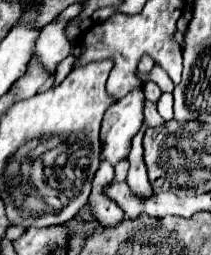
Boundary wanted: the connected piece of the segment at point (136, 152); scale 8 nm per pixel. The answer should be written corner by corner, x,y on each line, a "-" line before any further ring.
142,126
142,130
132,140
132,152
128,156
130,170
128,170
128,180
126,182
128,182
130,190
136,196
148,198
148,194
152,192
152,188
150,188
146,166
144,166
144,160
142,160
142,134
144,134
144,130
146,130
146,126

